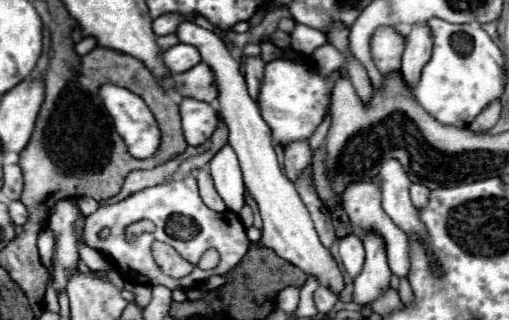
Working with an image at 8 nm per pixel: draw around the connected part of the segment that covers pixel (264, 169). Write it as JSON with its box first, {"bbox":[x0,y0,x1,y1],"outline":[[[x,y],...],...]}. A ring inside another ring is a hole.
{"bbox":[176,22,344,294],"outline":[[[194,22],[180,24],[176,36],[180,38],[180,42],[196,46],[202,54],[202,60],[206,64],[210,64],[210,68],[216,74],[216,84],[218,84],[218,92],[220,92],[218,94],[220,112],[230,128],[228,144],[234,148],[234,152],[240,160],[246,190],[256,200],[262,222],[264,222],[262,238],[260,238],[258,246],[274,250],[280,258],[298,266],[302,272],[316,276],[320,280],[320,284],[328,286],[332,292],[338,294],[344,288],[342,274],[340,274],[332,254],[320,244],[318,234],[314,230],[314,222],[310,218],[310,212],[306,210],[296,186],[290,180],[286,180],[284,172],[278,166],[274,144],[272,144],[272,132],[270,132],[268,124],[262,120],[258,104],[246,92],[246,82],[240,74],[240,64],[236,64],[236,60],[232,58],[232,54],[228,52],[228,48],[220,36],[216,36],[210,30],[200,28]]]}

